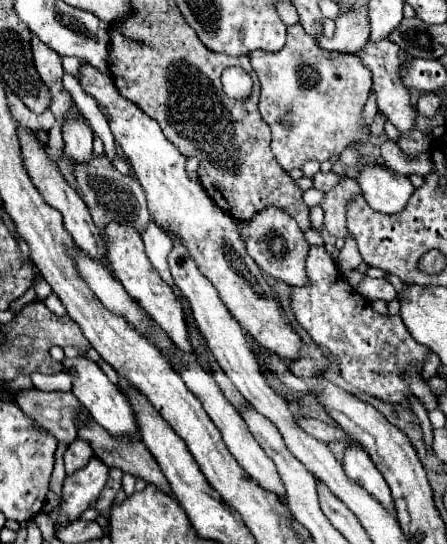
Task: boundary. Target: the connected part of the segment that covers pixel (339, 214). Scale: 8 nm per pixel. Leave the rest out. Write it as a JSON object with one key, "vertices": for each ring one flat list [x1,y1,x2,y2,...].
{"vertices":[[353,178,341,180,333,190,329,190,325,194,325,200,321,204,321,208,325,210,325,228,335,238,347,238,345,214,347,214,347,204,355,196,361,196,361,188]]}

